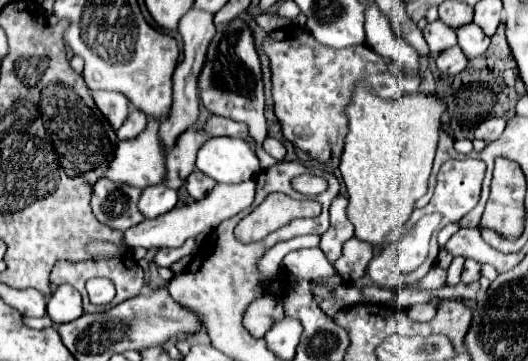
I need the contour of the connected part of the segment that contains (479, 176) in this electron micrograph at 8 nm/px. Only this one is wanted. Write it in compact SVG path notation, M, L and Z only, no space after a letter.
M465 158L465 160L449 160L449 162L445 162L445 164L441 166L439 174L437 174L437 186L435 186L433 198L429 200L429 204L427 204L421 212L413 212L413 214L411 214L409 224L411 224L411 222L417 222L421 216L431 214L431 212L441 212L441 214L443 214L443 220L441 220L437 232L439 232L443 226L447 226L449 222L461 220L461 218L463 218L469 210L473 210L473 206L477 204L479 192L481 192L483 176L485 176L485 162L481 162L481 160Z

